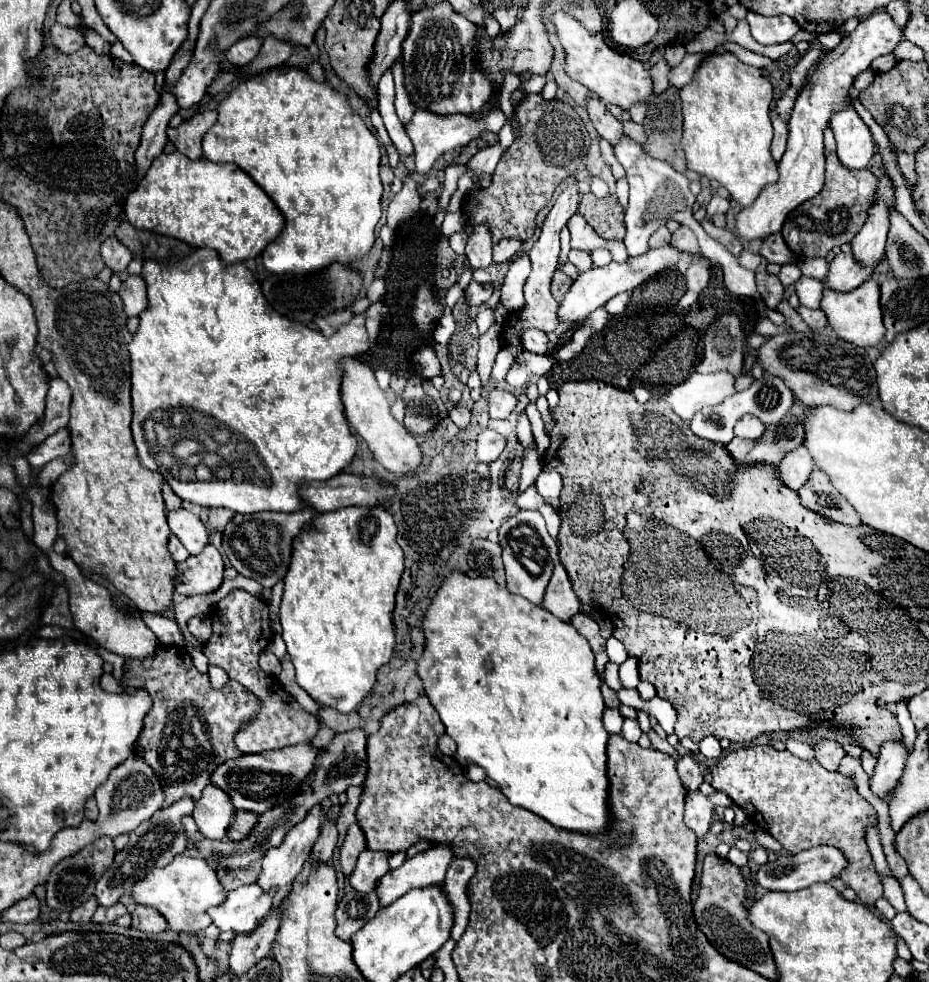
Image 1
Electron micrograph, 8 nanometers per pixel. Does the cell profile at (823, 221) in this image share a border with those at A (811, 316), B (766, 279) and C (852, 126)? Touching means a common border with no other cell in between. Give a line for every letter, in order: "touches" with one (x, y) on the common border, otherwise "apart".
A: apart
B: apart
C: touches (837, 154)

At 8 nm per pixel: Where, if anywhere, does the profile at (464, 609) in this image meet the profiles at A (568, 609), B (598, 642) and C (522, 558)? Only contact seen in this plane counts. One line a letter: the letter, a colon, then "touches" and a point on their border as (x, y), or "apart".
A: touches (554, 614)
B: touches (590, 646)
C: touches (523, 597)

